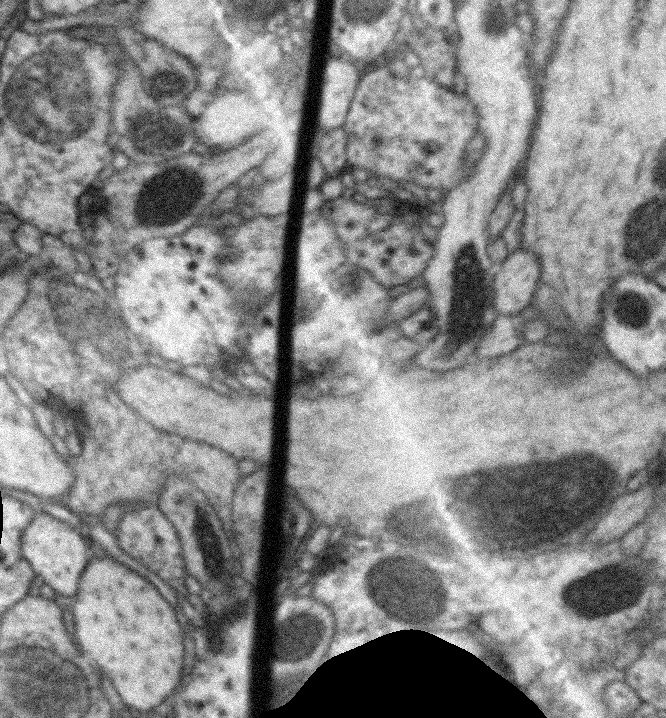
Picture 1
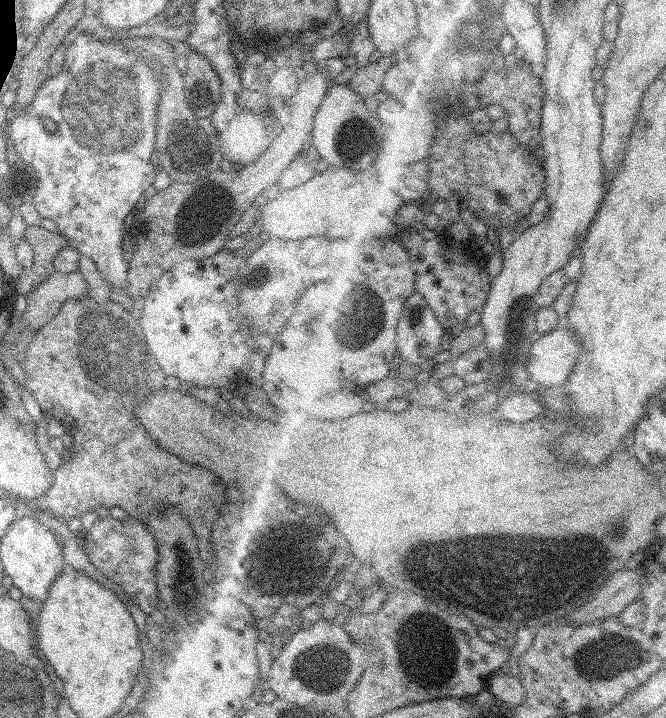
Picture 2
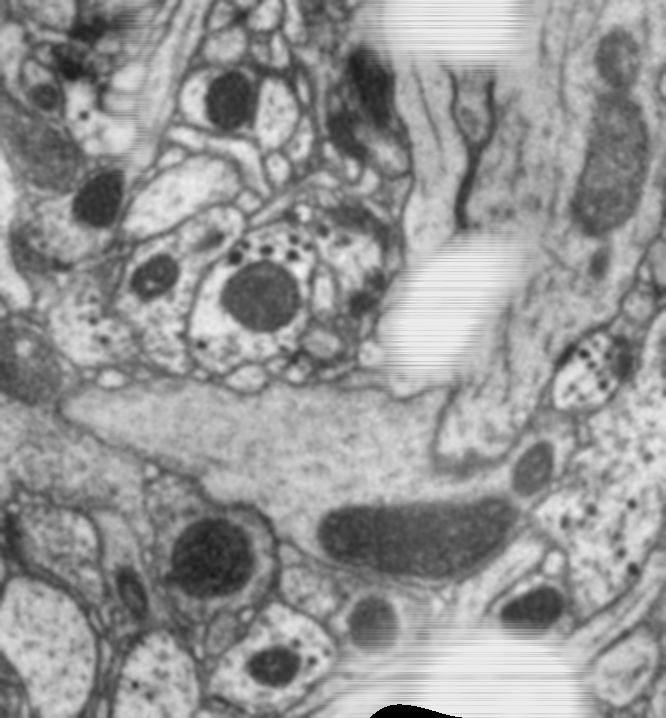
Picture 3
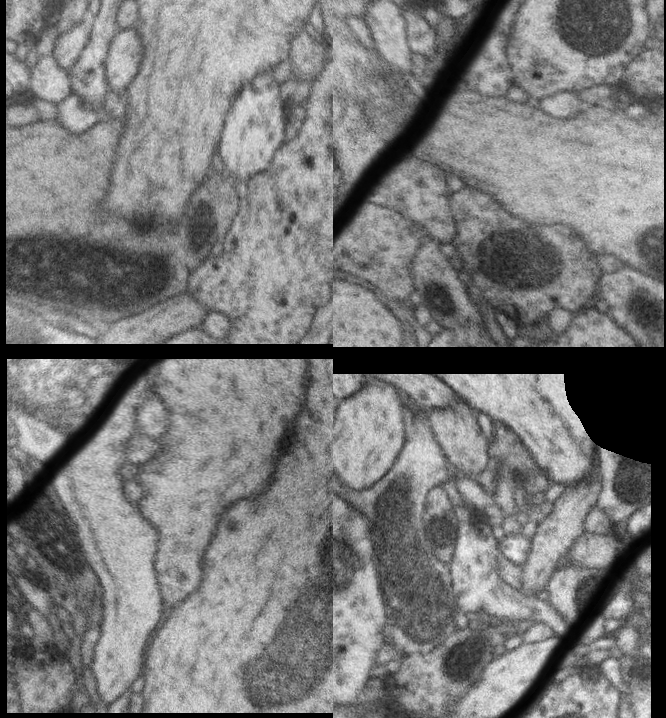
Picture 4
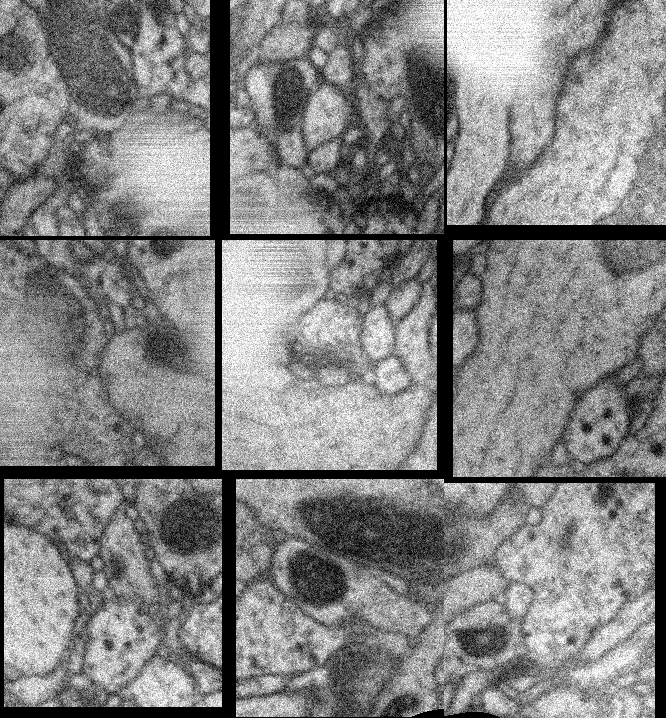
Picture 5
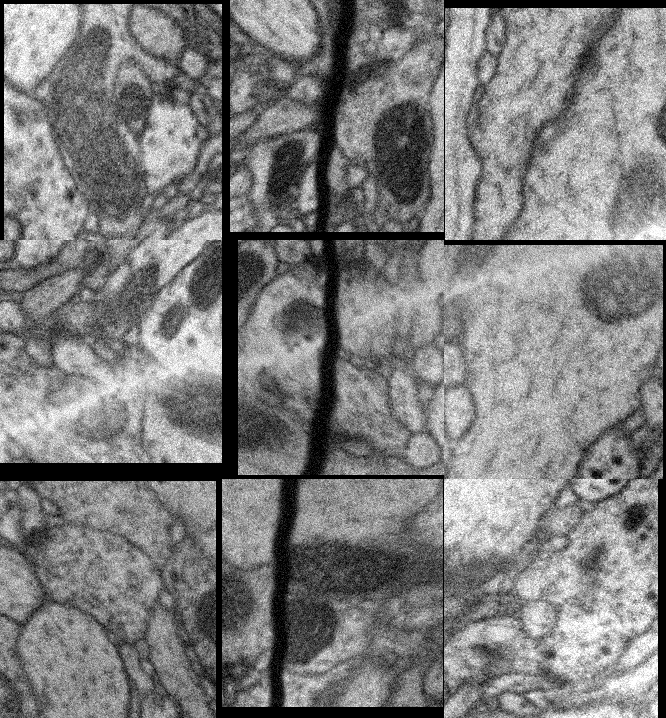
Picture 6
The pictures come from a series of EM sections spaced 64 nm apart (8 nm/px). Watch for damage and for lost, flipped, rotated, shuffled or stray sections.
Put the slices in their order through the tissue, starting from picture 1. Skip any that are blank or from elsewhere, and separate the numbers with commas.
1, 2, 3, 4, 5, 6

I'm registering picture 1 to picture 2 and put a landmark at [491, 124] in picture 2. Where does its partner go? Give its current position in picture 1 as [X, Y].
[403, 78]

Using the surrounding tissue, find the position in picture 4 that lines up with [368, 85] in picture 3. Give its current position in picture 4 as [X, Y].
[48, 532]

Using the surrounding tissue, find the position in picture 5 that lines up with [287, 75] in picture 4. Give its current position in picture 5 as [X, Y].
[634, 373]

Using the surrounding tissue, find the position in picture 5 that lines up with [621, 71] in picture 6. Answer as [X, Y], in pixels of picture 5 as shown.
[660, 10]

